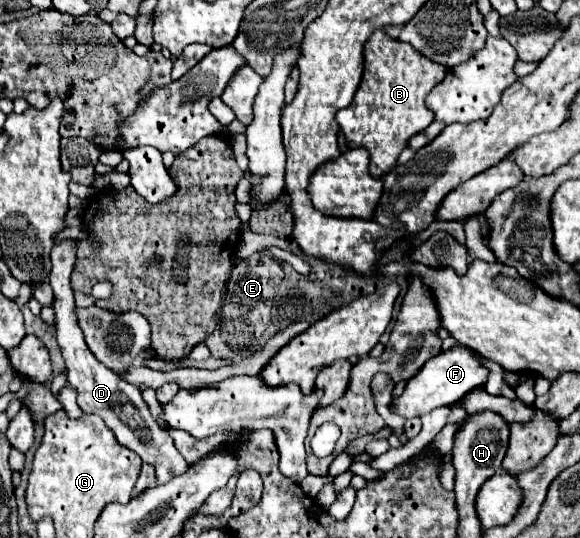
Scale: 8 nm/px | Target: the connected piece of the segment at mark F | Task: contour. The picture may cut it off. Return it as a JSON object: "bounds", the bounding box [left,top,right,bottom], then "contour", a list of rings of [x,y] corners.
{"bounds":[392,344,488,418],"contour":[[[454,344],[450,350],[442,350],[424,364],[424,368],[408,382],[404,394],[400,398],[394,398],[392,410],[406,418],[424,416],[434,408],[450,406],[462,400],[468,392],[476,388],[484,388],[486,382],[488,382],[488,368],[482,364],[480,356],[462,344]]]}

